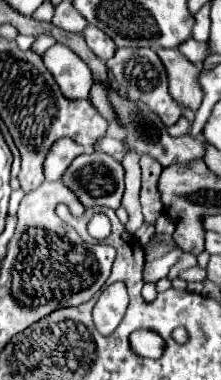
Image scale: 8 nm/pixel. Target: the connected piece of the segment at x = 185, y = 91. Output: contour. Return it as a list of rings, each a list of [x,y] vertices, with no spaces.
[[[158,48],[156,54],[166,66],[168,80],[170,80],[170,94],[172,98],[184,106],[196,112],[202,104],[202,90],[198,86],[198,66],[192,64],[182,52],[178,50],[164,50]]]

